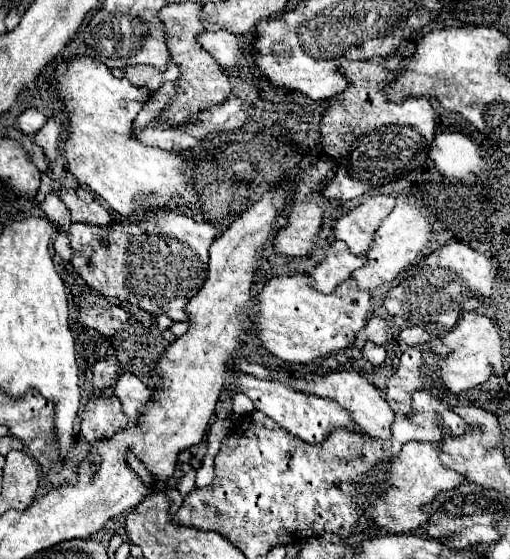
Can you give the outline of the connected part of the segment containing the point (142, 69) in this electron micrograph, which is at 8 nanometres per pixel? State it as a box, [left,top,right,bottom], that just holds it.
[115,65,163,91]

